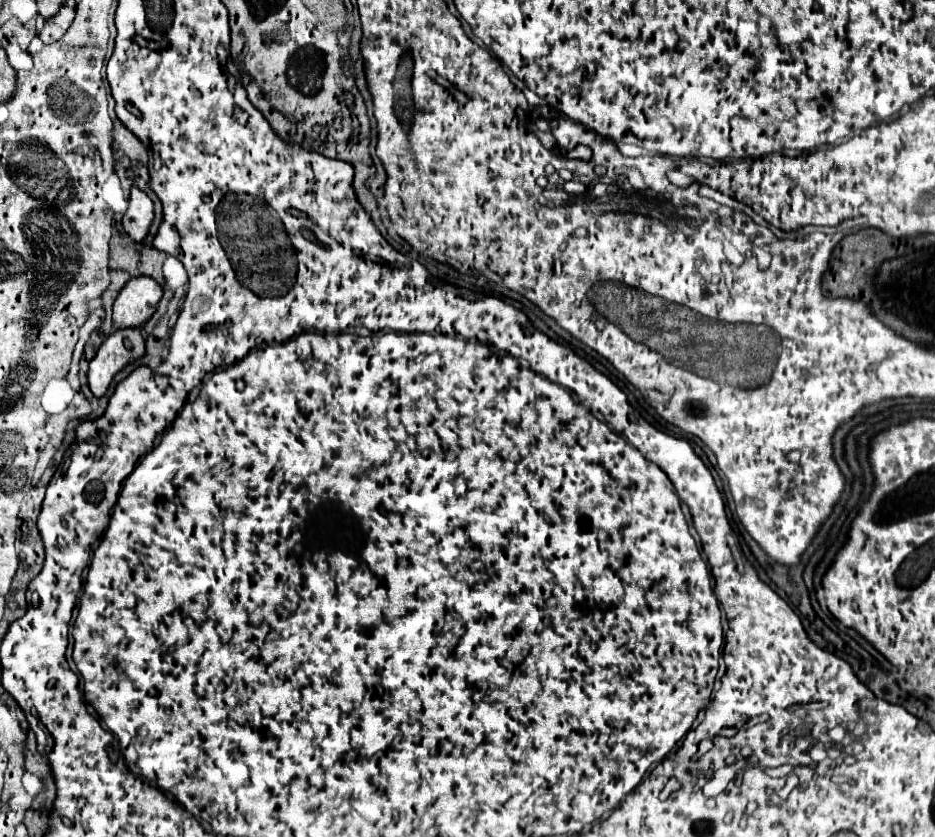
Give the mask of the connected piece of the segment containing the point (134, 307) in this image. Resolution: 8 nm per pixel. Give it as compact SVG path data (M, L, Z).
M135 276L119 290L113 302L113 322L117 328L143 326L155 312L159 298L163 296L161 286L151 276Z

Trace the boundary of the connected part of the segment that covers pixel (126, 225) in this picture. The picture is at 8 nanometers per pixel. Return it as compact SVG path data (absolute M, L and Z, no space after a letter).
M137 186L131 188L131 198L129 198L129 208L123 214L123 230L137 242L141 242L151 226L153 220L153 202L149 200L149 196L139 190Z

